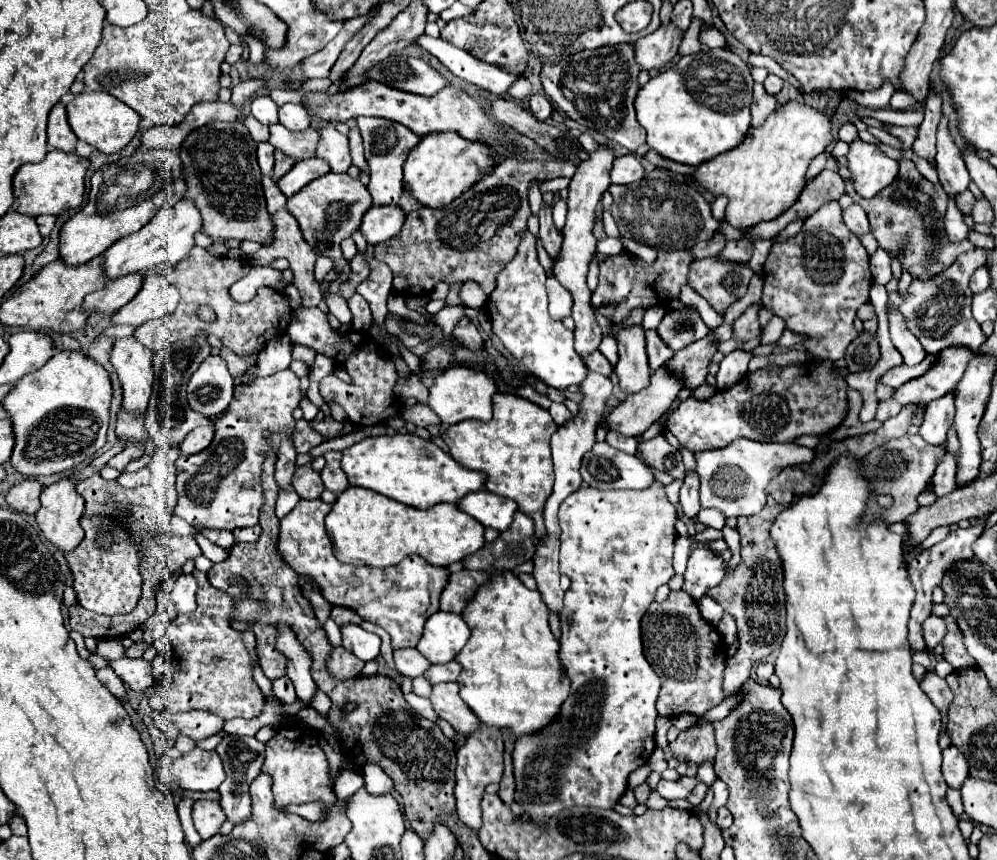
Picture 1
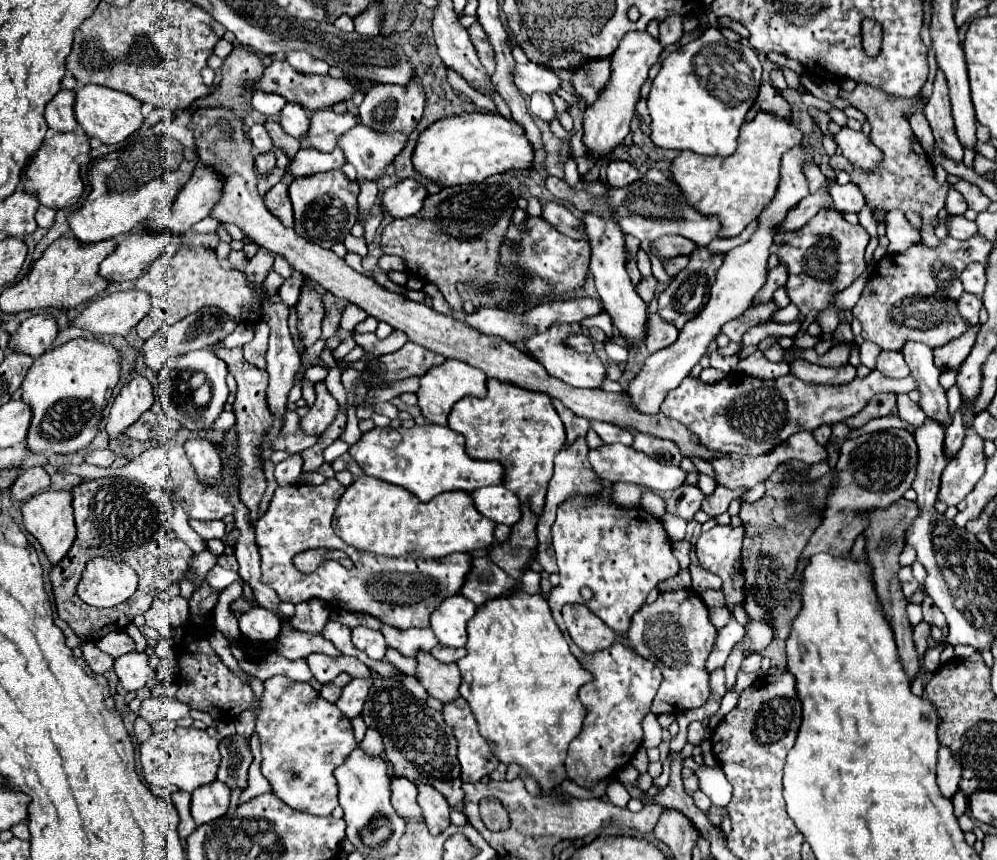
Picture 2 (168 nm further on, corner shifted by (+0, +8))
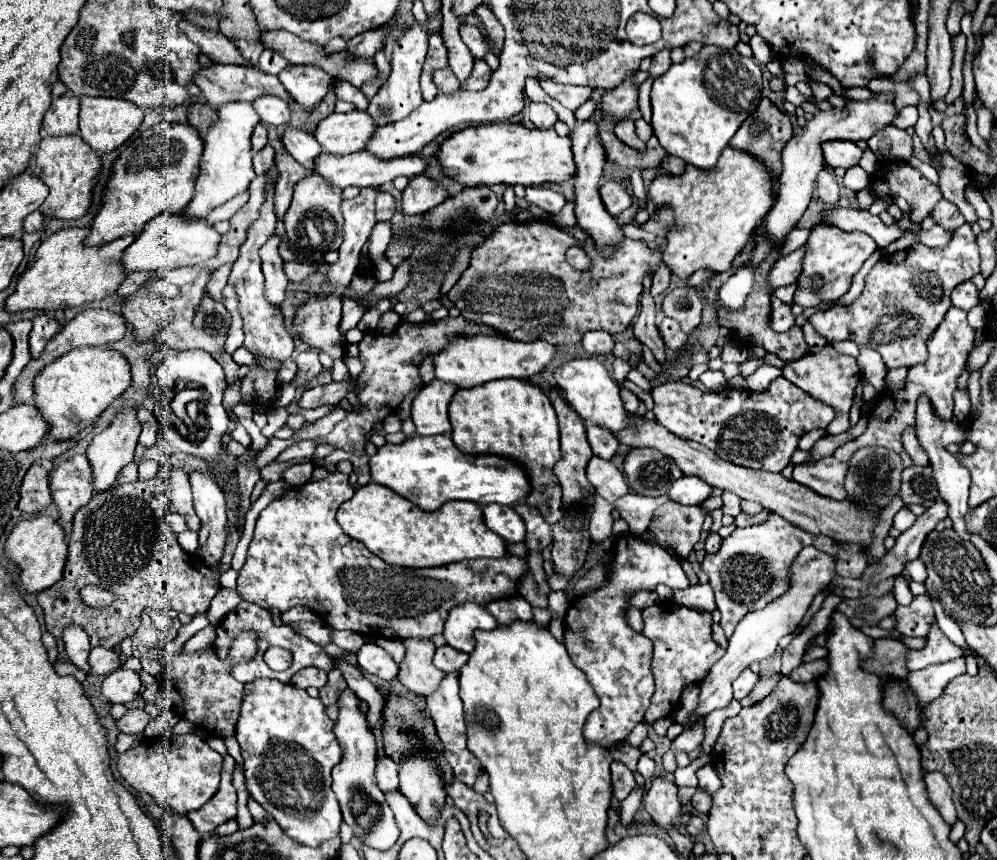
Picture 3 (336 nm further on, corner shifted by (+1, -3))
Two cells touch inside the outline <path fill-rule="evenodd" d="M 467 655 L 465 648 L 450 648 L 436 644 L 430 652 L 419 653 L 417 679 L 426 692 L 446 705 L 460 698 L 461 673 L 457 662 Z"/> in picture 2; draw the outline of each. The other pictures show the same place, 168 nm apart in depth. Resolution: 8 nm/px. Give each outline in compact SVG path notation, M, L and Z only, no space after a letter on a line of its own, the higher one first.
M436 644L429 653L432 654L432 657L445 664L457 663L467 655L465 648L450 648L439 644Z
M419 653L417 659L417 679L426 692L446 705L460 698L461 673L457 663L445 664L432 654Z

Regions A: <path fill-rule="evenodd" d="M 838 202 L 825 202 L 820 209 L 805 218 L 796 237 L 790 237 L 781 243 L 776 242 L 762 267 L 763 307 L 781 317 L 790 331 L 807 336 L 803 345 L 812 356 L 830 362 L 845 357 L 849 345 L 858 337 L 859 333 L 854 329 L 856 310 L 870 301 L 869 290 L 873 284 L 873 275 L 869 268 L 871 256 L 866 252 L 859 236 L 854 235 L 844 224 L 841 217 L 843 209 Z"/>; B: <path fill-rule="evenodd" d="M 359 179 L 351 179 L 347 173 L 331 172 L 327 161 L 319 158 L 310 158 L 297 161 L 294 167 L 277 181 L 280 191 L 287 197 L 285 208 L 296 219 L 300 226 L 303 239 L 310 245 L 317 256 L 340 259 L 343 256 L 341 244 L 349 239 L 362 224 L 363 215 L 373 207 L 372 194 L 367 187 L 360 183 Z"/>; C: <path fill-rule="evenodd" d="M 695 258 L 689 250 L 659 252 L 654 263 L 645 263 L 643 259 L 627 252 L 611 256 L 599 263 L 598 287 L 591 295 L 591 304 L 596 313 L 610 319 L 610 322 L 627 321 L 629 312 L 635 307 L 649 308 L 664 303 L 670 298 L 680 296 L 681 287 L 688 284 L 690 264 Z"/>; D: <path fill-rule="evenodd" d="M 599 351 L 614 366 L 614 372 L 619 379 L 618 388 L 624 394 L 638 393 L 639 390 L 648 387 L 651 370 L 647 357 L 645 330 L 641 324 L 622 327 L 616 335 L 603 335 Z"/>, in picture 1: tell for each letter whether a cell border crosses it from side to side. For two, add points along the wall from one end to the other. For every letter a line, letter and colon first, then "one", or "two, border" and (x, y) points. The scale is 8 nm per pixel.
A: one
B: two, border (330, 172), (328, 171), (315, 178), (287, 198)
C: one
D: two, border (613, 335), (618, 354), (614, 366)

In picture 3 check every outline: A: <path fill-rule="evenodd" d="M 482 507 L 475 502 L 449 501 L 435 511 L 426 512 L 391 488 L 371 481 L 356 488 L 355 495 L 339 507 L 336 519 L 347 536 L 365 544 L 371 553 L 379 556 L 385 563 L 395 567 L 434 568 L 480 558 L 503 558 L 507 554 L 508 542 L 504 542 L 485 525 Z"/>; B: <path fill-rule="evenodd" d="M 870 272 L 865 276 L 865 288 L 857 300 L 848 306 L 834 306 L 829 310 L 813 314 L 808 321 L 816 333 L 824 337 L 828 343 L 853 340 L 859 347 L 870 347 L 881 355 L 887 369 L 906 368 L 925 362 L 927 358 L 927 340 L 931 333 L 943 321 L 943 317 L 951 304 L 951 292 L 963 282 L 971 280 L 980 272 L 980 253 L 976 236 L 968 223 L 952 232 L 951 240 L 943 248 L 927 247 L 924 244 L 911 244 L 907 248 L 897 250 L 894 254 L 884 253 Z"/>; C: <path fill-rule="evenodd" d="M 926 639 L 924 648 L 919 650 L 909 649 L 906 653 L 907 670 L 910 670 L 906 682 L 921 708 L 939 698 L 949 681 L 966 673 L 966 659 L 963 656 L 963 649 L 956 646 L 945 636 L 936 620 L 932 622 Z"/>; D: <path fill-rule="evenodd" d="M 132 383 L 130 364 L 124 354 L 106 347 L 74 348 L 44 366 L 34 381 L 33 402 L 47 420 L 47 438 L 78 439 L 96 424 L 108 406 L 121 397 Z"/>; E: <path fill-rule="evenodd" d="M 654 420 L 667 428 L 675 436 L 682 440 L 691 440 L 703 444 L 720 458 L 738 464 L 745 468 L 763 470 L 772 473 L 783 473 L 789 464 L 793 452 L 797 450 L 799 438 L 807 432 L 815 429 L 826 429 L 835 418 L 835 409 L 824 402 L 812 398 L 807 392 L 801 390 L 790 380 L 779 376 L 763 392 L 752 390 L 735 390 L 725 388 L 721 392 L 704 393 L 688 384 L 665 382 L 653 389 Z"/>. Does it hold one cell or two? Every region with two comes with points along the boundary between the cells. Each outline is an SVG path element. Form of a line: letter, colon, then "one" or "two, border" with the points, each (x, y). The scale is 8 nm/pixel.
A: one
B: one
C: two, border (962, 656), (959, 655), (949, 661), (910, 671)
D: one
E: one

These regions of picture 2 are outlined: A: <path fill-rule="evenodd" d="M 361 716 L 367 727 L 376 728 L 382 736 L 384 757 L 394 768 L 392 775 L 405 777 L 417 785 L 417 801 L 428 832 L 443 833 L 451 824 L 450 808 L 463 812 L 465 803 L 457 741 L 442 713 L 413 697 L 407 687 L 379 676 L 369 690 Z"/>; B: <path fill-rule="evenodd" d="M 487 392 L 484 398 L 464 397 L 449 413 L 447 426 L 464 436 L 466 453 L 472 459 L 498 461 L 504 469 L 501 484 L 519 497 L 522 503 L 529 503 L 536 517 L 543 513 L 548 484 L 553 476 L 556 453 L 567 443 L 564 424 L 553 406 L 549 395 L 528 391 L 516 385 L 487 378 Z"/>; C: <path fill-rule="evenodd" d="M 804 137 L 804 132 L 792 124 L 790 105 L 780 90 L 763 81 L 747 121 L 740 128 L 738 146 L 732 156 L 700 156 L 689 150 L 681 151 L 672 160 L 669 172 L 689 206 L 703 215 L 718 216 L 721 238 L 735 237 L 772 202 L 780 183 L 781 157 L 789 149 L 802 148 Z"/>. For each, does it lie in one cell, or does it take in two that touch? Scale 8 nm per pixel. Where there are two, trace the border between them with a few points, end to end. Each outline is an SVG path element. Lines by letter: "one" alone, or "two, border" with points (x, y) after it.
A: two, border (417, 786), (421, 782), (431, 785), (450, 807)
B: one
C: two, border (790, 118), (760, 110), (747, 120)

